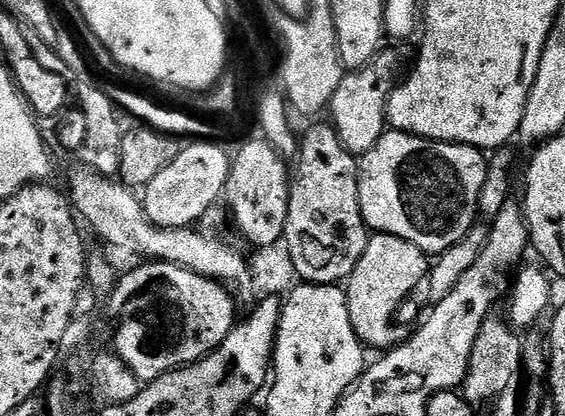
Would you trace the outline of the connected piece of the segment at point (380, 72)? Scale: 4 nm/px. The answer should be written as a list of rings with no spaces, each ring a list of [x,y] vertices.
[[[381,49],[376,56],[362,67],[349,70],[344,76],[342,85],[338,85],[338,93],[334,93],[330,104],[330,122],[340,134],[346,149],[359,157],[369,151],[384,136],[388,99],[392,90],[397,87],[400,75],[400,59],[392,51]]]

